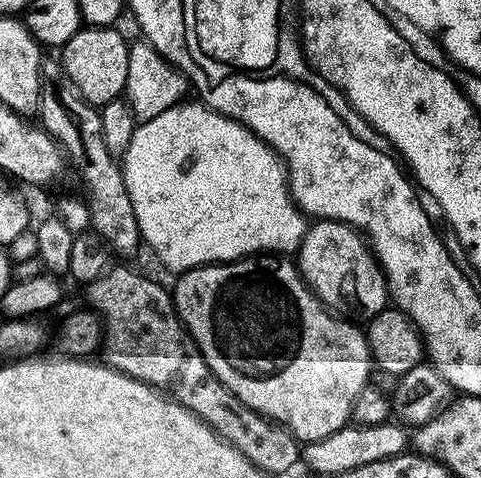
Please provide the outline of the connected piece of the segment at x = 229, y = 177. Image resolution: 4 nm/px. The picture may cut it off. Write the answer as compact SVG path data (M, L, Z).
M180 102L159 114L158 117L151 118L150 121L145 123L138 123L136 130L133 131L131 146L127 146L123 157L125 189L131 198L131 206L135 210L135 218L139 222L142 241L146 245L150 244L153 247L154 254L161 259L160 263L164 267L177 274L188 272L190 268L199 268L203 264L220 264L231 260L240 260L254 254L296 253L300 249L301 240L305 236L307 216L293 202L293 197L289 190L287 169L281 157L269 145L263 143L250 128L246 128L239 121L232 120L230 116L216 112L213 108L208 108L206 104L200 102L187 103Z

